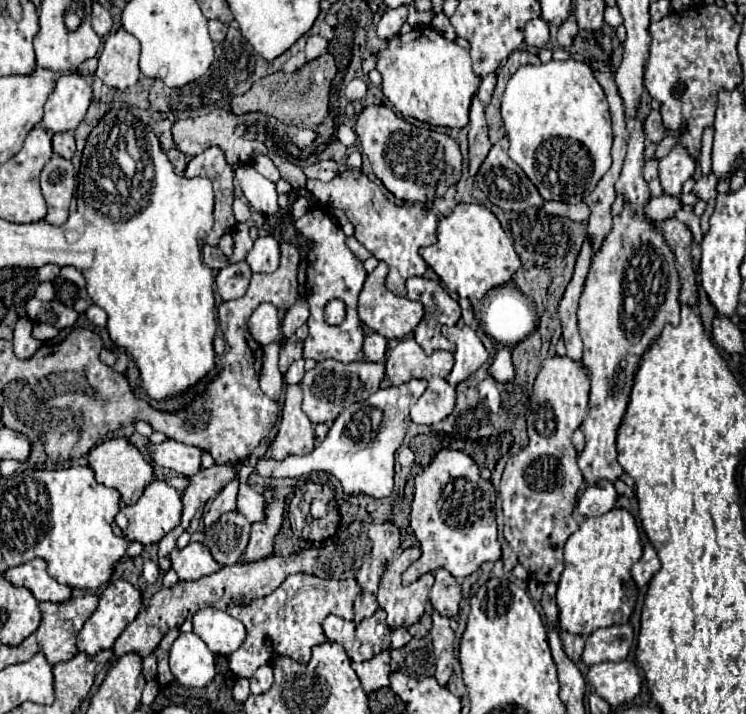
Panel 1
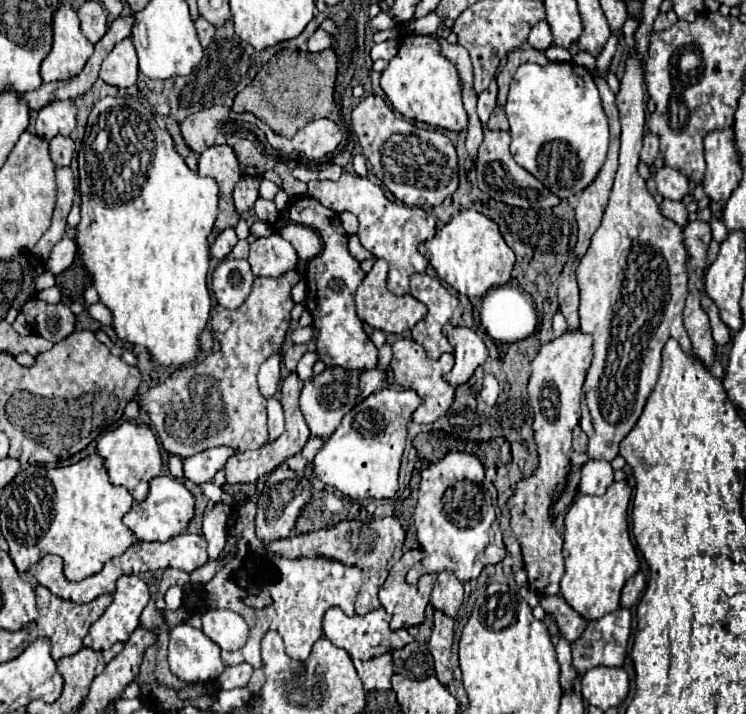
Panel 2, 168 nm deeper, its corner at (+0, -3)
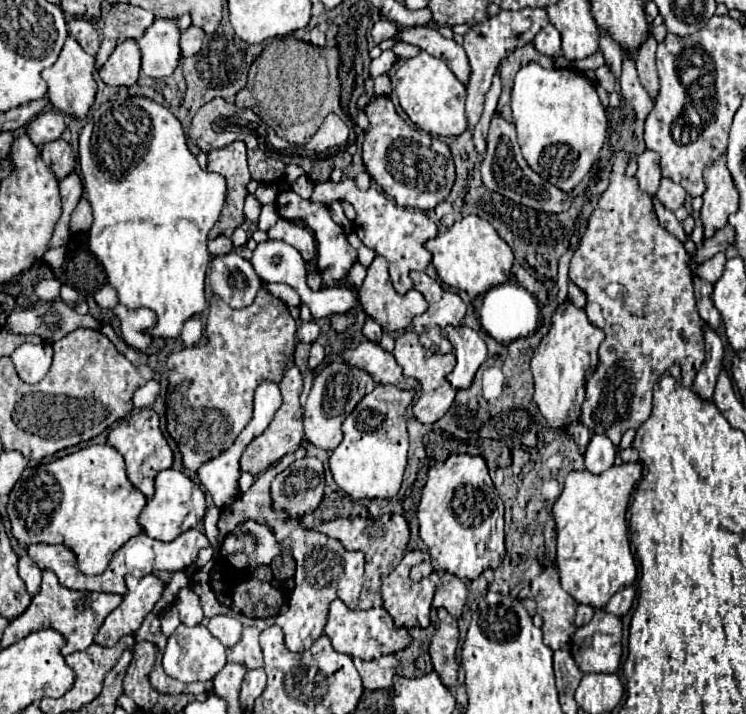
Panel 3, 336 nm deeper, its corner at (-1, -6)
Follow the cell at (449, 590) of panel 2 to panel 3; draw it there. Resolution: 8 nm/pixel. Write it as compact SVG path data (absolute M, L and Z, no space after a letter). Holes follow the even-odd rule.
M443 574L443 584L435 592L433 608L445 608L453 618L459 618L467 600L467 586L453 574Z

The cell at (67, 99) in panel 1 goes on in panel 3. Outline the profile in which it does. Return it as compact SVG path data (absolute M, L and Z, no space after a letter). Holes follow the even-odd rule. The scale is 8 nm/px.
M41 112L27 124L27 136L35 146L57 140L63 130L65 122L61 112Z

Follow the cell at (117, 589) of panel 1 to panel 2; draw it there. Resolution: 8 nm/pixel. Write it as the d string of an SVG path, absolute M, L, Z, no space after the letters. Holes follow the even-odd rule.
M134 575L120 577L116 581L116 591L112 593L112 603L108 605L104 615L90 627L88 635L84 637L84 645L94 651L104 651L104 649L110 649L118 641L122 643L128 641L130 633L140 625L140 613L148 605L148 601L150 601L150 591L148 591L148 585L140 577L134 577Z

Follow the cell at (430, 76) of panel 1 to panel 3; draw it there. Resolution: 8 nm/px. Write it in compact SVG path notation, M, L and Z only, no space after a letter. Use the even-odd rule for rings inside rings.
M421 52L415 58L407 58L397 64L393 72L395 92L399 96L401 108L419 126L423 132L431 136L459 136L467 128L465 120L465 86L457 80L457 76L449 70L445 62L433 58L427 52Z

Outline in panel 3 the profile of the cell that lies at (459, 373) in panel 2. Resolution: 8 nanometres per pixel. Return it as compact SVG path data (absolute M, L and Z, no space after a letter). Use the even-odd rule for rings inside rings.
M447 326L444 332L457 356L457 366L447 376L447 380L457 390L469 388L477 368L487 360L487 346L469 326Z

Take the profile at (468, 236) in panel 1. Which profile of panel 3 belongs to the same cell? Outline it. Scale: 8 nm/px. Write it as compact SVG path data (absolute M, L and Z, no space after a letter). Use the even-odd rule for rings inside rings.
M471 214L457 220L445 234L429 240L425 246L433 252L433 266L439 278L449 286L467 292L471 300L491 290L493 286L507 282L509 278L513 252L507 242L495 232L495 228L479 216Z

